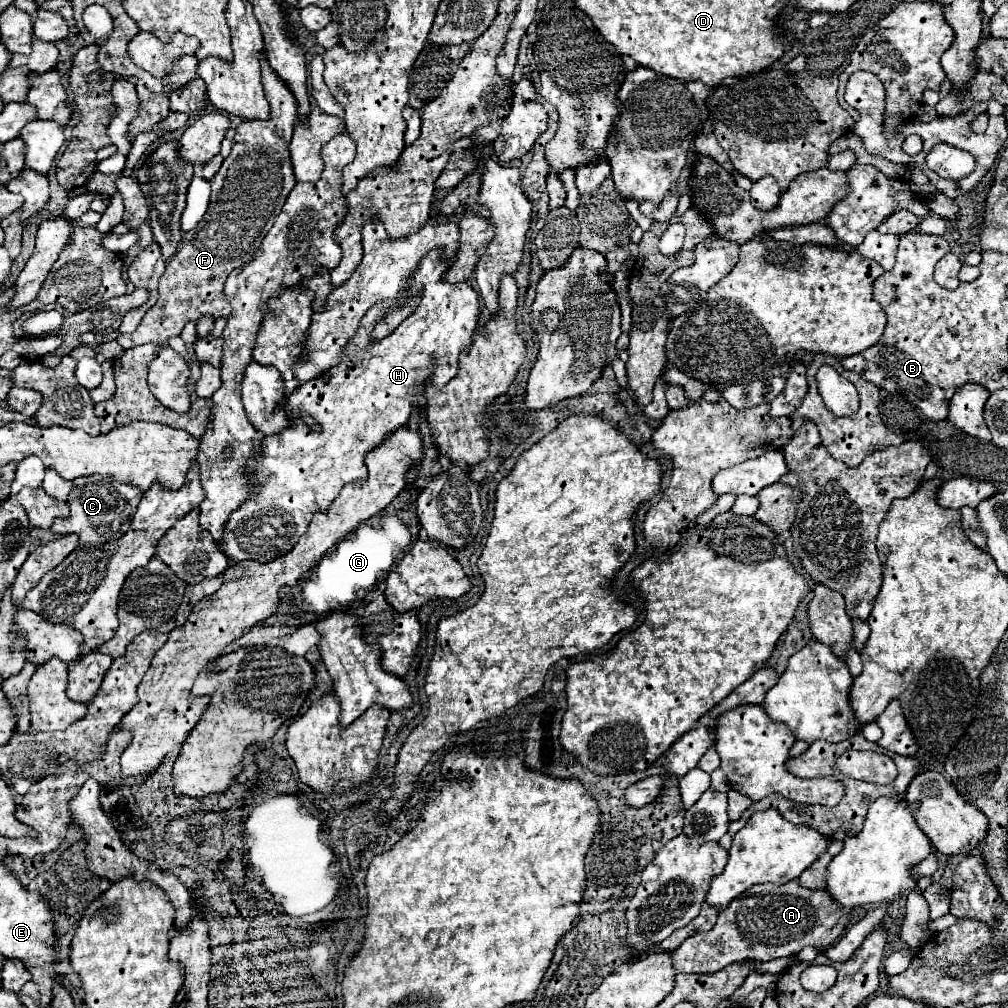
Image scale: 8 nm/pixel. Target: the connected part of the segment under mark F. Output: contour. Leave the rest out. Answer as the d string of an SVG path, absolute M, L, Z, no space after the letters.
M261 53L261 77L263 77L263 87L265 87L265 97L269 99L269 107L271 107L269 119L267 121L245 119L243 123L239 123L239 127L235 129L237 133L233 137L231 155L223 161L221 169L211 179L209 209L207 209L203 221L199 221L199 225L189 231L181 249L167 261L167 269L159 279L157 303L145 313L143 321L139 323L139 327L133 333L121 333L117 337L117 343L123 349L131 349L131 347L145 345L145 343L155 343L161 347L161 351L157 351L153 361L149 363L149 389L165 407L175 409L177 413L185 413L189 409L189 393L187 393L189 367L179 353L165 347L167 339L173 335L179 335L187 321L197 321L203 315L211 315L213 319L229 315L231 307L223 295L223 285L225 285L227 275L233 269L237 269L239 265L245 265L247 261L251 261L255 257L263 237L267 235L267 229L271 229L271 225L275 223L275 217L279 215L279 209L283 207L283 201L287 199L287 193L295 187L295 177L291 173L291 159L287 153L287 145L291 141L291 133L293 133L293 127L297 121L297 99L293 97L287 83L281 81L279 75L273 71L265 53Z

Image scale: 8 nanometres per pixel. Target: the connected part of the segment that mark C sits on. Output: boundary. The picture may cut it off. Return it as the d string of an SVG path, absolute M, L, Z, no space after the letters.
M89 475L89 477L77 477L73 481L73 489L69 493L69 511L71 515L67 519L55 519L51 525L53 533L73 533L79 537L79 543L107 543L115 537L123 535L129 529L131 517L135 515L137 503L141 499L143 491L133 487L131 483L123 485L117 483L113 477L101 477L101 475Z

